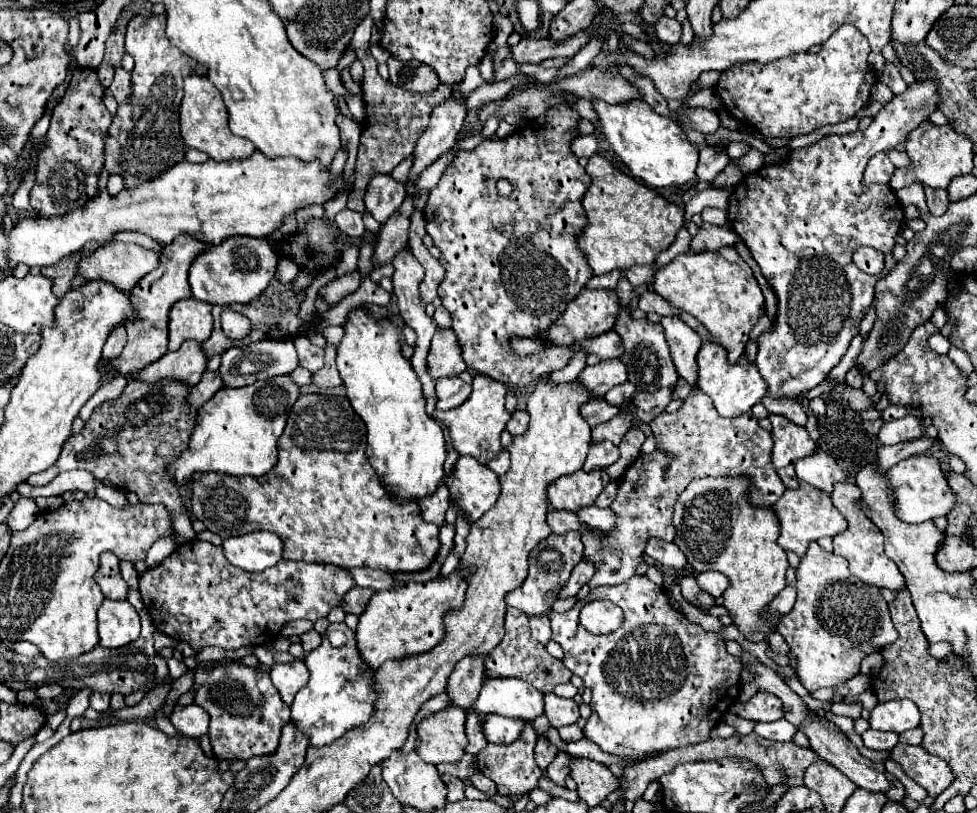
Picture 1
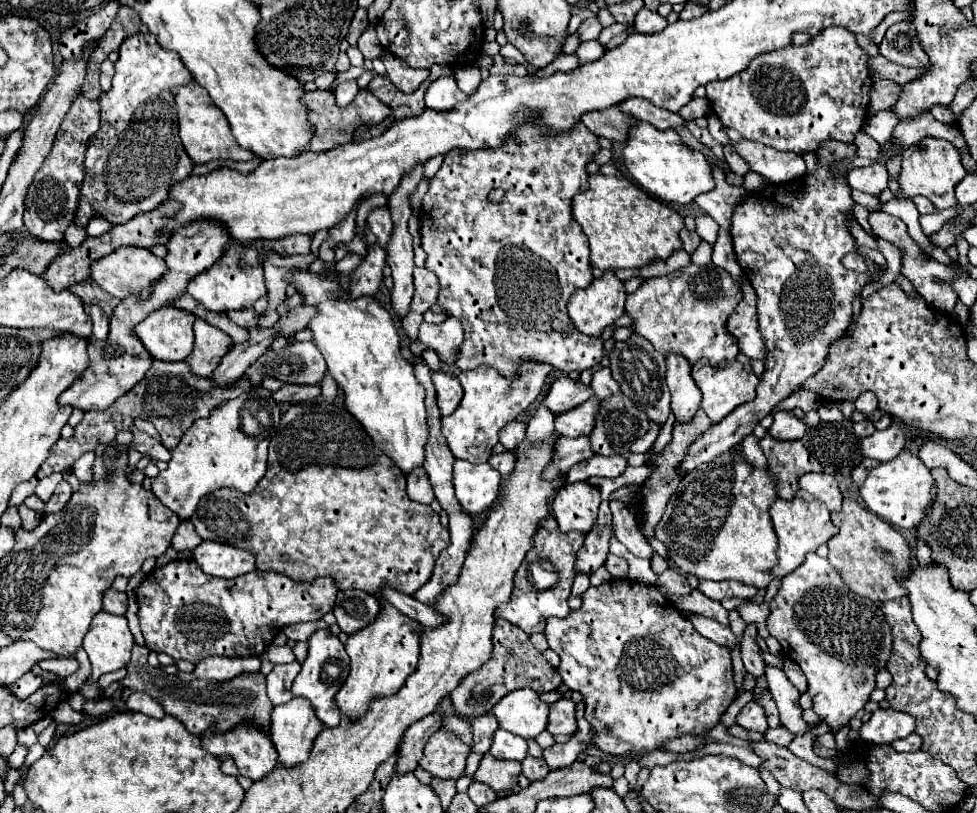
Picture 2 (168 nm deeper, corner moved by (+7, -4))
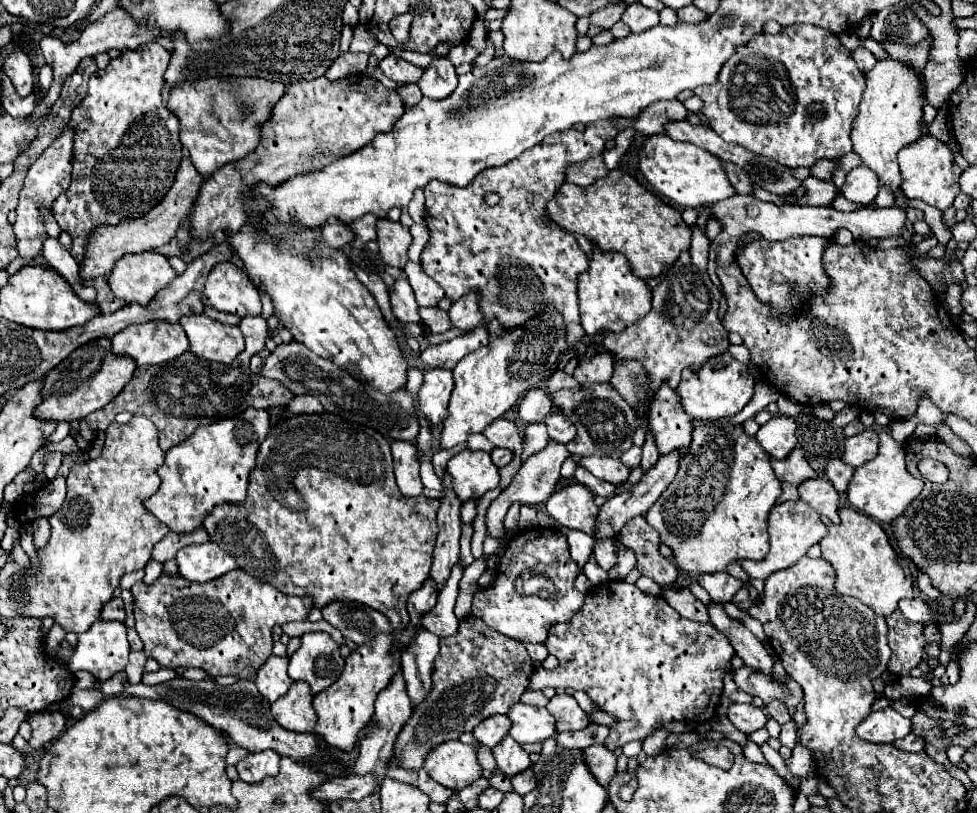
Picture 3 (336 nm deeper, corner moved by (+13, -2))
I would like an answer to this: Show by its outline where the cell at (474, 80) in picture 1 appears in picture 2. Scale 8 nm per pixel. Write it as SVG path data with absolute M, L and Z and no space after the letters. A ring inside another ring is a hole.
M468 64L468 66L458 66L456 68L456 82L458 86L466 92L466 94L472 94L476 92L478 84L480 84L480 68L476 64Z

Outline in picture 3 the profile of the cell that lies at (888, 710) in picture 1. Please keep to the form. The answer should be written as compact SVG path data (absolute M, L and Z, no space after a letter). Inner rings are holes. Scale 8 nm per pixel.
M884 708L878 712L870 712L862 724L858 724L856 734L868 742L892 742L896 738L904 738L910 734L912 722L900 716L894 708Z

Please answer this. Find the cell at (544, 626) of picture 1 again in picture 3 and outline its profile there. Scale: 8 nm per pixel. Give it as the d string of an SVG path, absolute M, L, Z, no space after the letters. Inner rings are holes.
M526 644L526 650L528 650L528 654L536 666L540 666L540 662L548 656L548 650L544 644Z

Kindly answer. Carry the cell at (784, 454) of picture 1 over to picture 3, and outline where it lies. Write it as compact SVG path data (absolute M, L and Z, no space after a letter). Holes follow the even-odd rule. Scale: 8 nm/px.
M792 450L784 460L772 458L772 468L782 484L782 496L778 502L786 500L796 500L798 498L798 484L808 478L816 478L818 474L810 468L806 458L802 456L800 450Z

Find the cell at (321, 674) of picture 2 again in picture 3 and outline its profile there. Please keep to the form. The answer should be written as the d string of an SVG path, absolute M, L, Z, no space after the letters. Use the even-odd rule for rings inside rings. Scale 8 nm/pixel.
M308 632L302 636L302 646L290 658L288 674L294 682L306 682L312 696L316 696L338 680L342 668L344 658L330 634Z

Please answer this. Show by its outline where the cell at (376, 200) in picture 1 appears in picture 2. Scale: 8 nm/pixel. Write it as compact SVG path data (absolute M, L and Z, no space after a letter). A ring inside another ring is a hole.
M376 208L370 212L368 216L368 224L370 224L370 232L378 238L378 244L382 250L386 250L386 244L392 236L392 218L388 208Z

